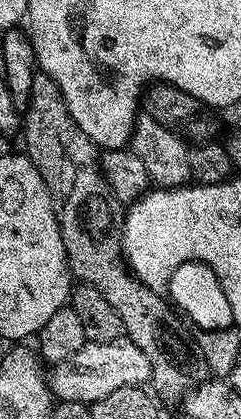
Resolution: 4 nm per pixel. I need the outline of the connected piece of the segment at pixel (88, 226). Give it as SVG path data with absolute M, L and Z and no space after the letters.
M36 70L33 77L33 89L25 110L21 115L21 136L27 142L25 153L33 161L33 165L41 173L45 185L51 194L53 209L57 217L57 225L61 229L61 237L67 254L67 270L80 284L96 287L117 309L117 317L121 317L126 338L137 345L149 357L151 365L151 383L154 390L163 395L176 395L182 397L194 385L202 383L208 378L207 362L199 352L196 340L179 332L178 310L160 292L149 289L141 280L135 278L125 266L121 228L125 218L125 205L115 196L109 181L99 170L100 148L96 147L91 138L83 132L81 125L73 121L67 108L65 97L53 81L41 70Z

